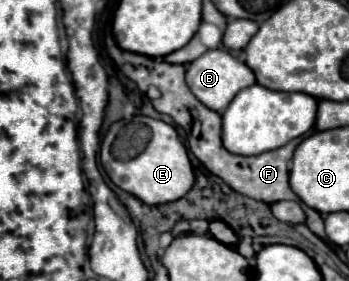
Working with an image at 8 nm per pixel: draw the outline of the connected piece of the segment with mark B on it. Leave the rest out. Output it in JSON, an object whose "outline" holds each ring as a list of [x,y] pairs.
{"outline":[[[207,50],[203,56],[193,60],[191,64],[187,64],[189,90],[201,104],[205,104],[207,108],[211,108],[215,112],[223,112],[239,90],[253,86],[253,84],[255,84],[255,78],[253,78],[253,72],[249,70],[249,66],[245,66],[243,62],[233,58],[227,50]]]}

